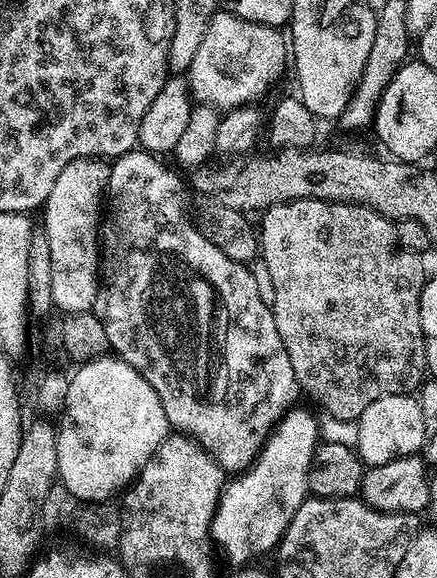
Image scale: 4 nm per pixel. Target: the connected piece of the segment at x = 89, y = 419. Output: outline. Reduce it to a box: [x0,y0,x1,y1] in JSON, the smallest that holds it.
[57,358,167,504]

